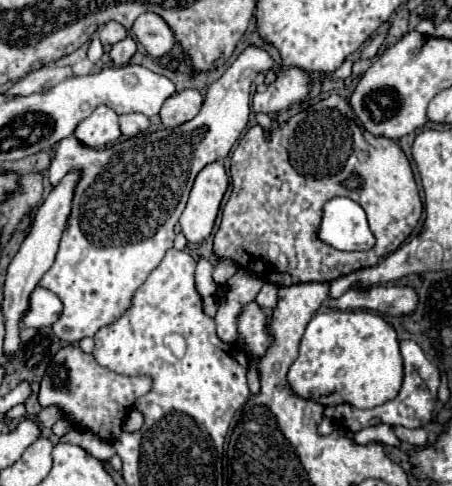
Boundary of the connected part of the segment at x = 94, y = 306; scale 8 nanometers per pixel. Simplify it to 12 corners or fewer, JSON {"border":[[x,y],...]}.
{"border":[[249,45],[199,115],[107,149],[81,175],[41,287],[79,343],[129,309],[173,247],[197,173],[225,159],[273,57]]}

